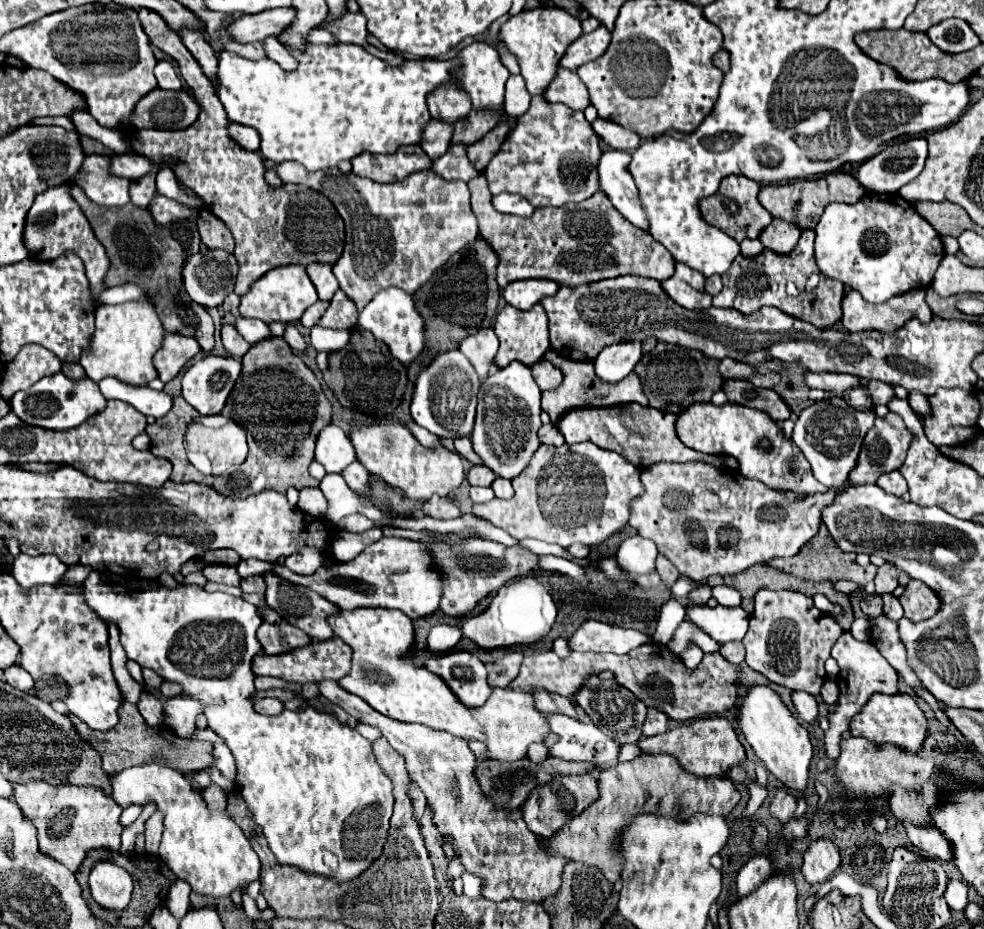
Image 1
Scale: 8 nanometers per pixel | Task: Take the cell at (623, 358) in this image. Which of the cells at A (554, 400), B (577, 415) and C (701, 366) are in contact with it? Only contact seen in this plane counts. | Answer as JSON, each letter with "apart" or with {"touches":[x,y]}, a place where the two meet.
{"A":{"touches":[604,380]},"B":"apart","C":{"touches":[637,363]}}

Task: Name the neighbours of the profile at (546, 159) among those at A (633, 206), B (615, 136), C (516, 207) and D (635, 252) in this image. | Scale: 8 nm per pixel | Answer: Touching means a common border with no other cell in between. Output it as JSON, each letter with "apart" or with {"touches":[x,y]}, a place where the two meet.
{"A":{"touches":[597,171]},"B":{"touches":[594,131]},"C":{"touches":[519,194]},"D":{"touches":[569,202]}}

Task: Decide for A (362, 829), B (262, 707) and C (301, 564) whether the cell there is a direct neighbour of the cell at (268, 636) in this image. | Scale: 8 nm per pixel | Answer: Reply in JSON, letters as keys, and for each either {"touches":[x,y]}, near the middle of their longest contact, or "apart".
{"A":{"touches":[256,636]},"B":"apart","C":"apart"}

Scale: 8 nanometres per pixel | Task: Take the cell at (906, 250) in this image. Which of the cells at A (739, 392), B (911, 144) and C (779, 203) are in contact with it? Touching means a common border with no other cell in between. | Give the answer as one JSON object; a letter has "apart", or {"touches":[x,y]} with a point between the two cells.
{"A":"apart","B":{"touches":[882,192]},"C":{"touches":[838,202]}}

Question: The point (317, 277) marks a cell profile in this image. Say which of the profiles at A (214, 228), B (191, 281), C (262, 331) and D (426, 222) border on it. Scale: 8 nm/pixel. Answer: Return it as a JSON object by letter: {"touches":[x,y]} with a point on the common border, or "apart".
{"A":"apart","B":"apart","C":"apart","D":{"touches":[336,277]}}

